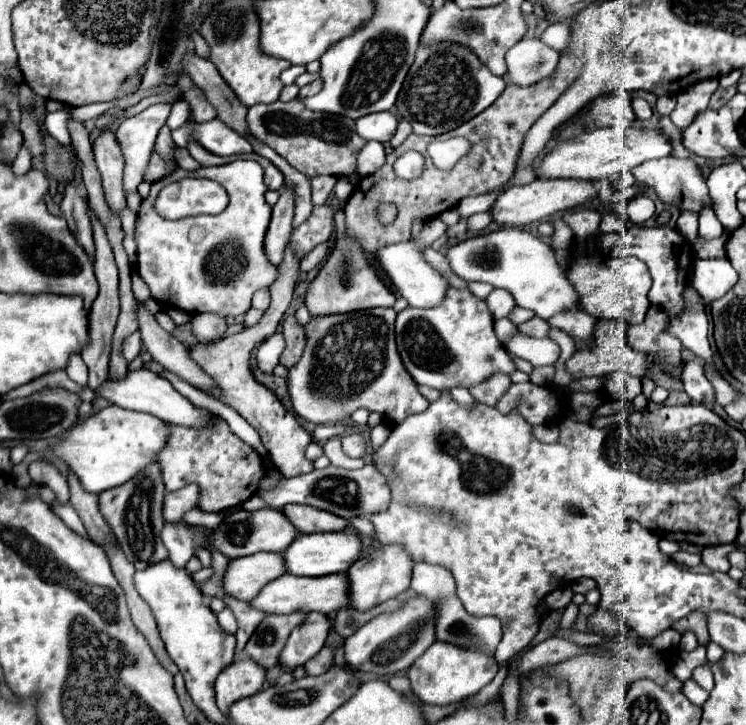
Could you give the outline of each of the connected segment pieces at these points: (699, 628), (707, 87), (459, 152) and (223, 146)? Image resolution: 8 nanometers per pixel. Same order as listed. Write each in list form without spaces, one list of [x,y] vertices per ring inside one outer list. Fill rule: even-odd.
[[[689,614],[689,618],[677,622],[677,626],[673,626],[679,634],[685,634],[685,632],[693,632],[697,638],[703,638],[703,642],[699,644],[707,644],[709,638],[707,638],[707,618],[705,614]]]
[[[703,80],[699,84],[695,84],[693,88],[687,88],[685,92],[681,92],[677,96],[677,106],[671,112],[671,120],[677,128],[685,130],[693,118],[697,116],[697,112],[703,110],[703,106],[709,104],[711,94],[717,90],[719,82],[717,80]]]
[[[451,138],[445,142],[431,142],[429,156],[439,170],[451,170],[463,156],[463,138]]]
[[[213,118],[203,124],[189,120],[181,128],[173,130],[175,146],[183,148],[191,140],[199,142],[205,150],[209,150],[211,154],[217,154],[217,156],[235,156],[235,154],[251,152],[251,144],[241,134],[237,134],[229,126],[225,126],[225,122],[219,118]]]

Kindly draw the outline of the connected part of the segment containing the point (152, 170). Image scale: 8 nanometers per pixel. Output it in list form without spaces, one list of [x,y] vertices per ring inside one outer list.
[[[153,152],[153,158],[151,158],[151,162],[149,162],[149,170],[145,172],[145,180],[155,182],[155,180],[159,180],[159,178],[163,178],[163,176],[167,176],[167,174],[169,174],[169,172],[167,172],[165,162],[161,160],[161,156],[159,156],[157,152]]]

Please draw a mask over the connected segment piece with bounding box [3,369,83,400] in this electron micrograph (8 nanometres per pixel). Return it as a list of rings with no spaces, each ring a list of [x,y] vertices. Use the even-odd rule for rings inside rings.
[[[64,369],[57,370],[57,372],[53,372],[53,374],[47,374],[47,376],[41,376],[41,378],[33,380],[33,382],[29,382],[29,384],[25,384],[25,386],[21,386],[21,388],[15,388],[15,390],[11,390],[7,396],[3,396],[3,400],[5,400],[5,398],[29,396],[29,394],[39,392],[39,390],[43,390],[43,388],[65,388],[65,390],[73,393],[80,392],[83,387],[73,382],[64,371]],[[69,381],[72,381],[72,389],[69,389]]]

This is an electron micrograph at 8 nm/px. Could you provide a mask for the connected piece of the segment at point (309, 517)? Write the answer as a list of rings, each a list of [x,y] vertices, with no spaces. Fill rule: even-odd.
[[[289,504],[283,508],[283,512],[291,518],[293,526],[297,526],[299,534],[311,534],[311,532],[339,532],[347,528],[347,518],[341,518],[337,514],[331,514],[327,510],[319,510],[305,504]]]

